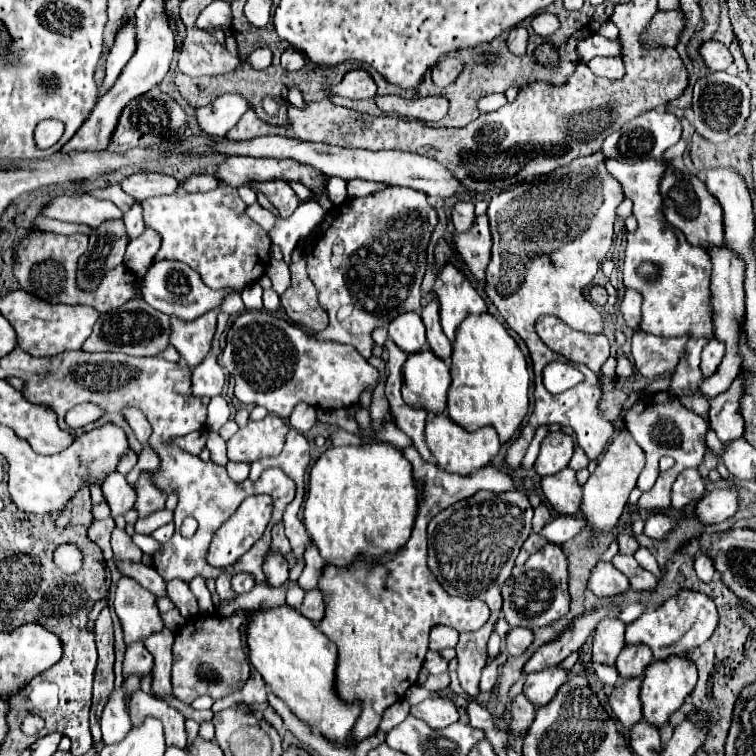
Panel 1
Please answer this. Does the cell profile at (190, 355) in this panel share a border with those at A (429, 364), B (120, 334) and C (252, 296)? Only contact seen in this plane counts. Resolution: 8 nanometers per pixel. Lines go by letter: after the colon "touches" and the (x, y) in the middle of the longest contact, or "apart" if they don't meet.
A: apart
B: touches (171, 330)
C: apart

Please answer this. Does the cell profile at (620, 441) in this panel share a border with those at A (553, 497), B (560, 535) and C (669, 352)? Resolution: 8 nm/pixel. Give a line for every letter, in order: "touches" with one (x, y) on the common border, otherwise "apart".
A: touches (580, 500)
B: touches (585, 520)
C: apart

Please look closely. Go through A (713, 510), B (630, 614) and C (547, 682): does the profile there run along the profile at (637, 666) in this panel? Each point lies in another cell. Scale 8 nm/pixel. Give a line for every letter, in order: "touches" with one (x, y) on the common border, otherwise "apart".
A: apart
B: apart
C: apart

